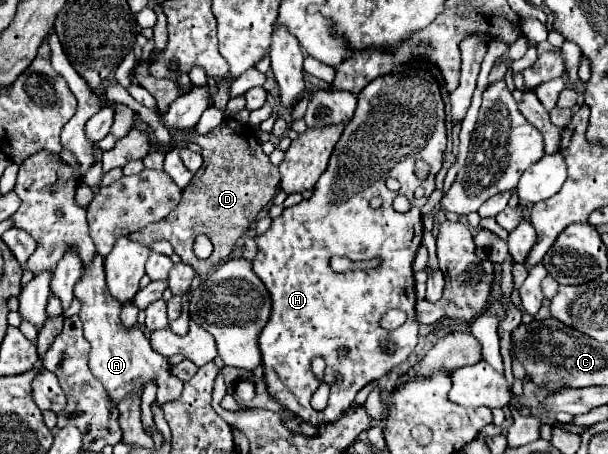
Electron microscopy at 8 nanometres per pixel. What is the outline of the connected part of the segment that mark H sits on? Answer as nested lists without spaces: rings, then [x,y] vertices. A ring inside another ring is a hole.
[[[407,68],[395,74],[381,76],[367,84],[357,96],[355,116],[349,120],[343,130],[345,136],[339,138],[335,150],[329,158],[327,170],[321,174],[313,188],[313,196],[309,200],[299,202],[297,206],[285,208],[279,218],[273,220],[271,228],[255,236],[257,256],[253,260],[253,272],[263,280],[267,292],[271,292],[271,316],[263,332],[259,332],[259,350],[263,352],[261,366],[265,368],[265,384],[269,396],[285,406],[293,416],[319,426],[331,424],[343,416],[347,408],[353,406],[355,394],[373,380],[379,380],[395,366],[403,364],[409,354],[417,346],[417,320],[415,320],[415,280],[413,280],[413,258],[421,246],[423,224],[419,208],[427,202],[429,194],[435,190],[435,174],[441,168],[443,152],[447,146],[445,132],[445,106],[441,100],[439,84],[433,80],[431,72],[421,68]],[[415,160],[423,160],[429,164],[427,180],[417,180],[415,176]],[[387,178],[395,178],[401,184],[397,194],[407,196],[413,202],[411,212],[399,214],[393,210],[395,192],[385,186]],[[423,186],[423,198],[415,198],[415,188]],[[373,196],[383,198],[383,206],[373,210],[369,200]],[[331,256],[343,256],[353,262],[381,258],[381,266],[375,270],[349,270],[349,272],[333,272],[329,266]],[[401,308],[407,314],[407,322],[395,330],[383,330],[379,326],[381,316],[391,310]],[[339,348],[347,348],[347,356],[339,356]],[[321,356],[325,360],[325,372],[319,380],[311,372],[311,360]],[[319,384],[329,384],[329,404],[325,410],[317,412],[311,408],[309,400],[319,388]]]

